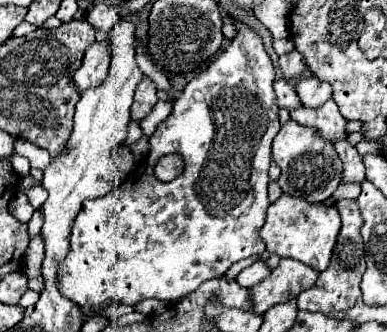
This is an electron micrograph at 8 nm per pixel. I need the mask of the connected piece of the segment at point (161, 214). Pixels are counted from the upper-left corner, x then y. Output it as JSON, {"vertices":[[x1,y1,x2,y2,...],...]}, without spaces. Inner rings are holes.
{"vertices":[[237,21,237,31,239,33,233,37,231,45,213,59,213,63,207,67,207,71,201,73,199,77,191,79,187,83,187,87,179,93,171,115,163,123,159,123,159,127,151,135,151,139,149,139,151,151,145,157,145,161,141,161,137,165,137,169,133,173,129,173,129,177,125,179,125,183,121,187,109,191,103,197,87,199,83,203,83,209,79,211,79,215,77,215,77,219,73,223,73,229,71,229,71,251,63,261,63,269,59,271,59,291,63,291,63,295,69,297,79,307,97,307,97,305,105,305,109,301,119,301,123,305,135,305,135,303,139,303,143,299,151,299,151,297,153,299,175,301,175,299,185,297,187,293,195,291,203,281,213,279,217,275,223,275,235,261,251,257,251,255,261,255,265,251,265,243,261,243,259,229,265,223,265,211,269,207,269,199,267,199,269,175,267,175,267,169,269,169,269,161,271,161,271,141,273,141,273,137,277,135,277,131,281,127,279,109,277,109,275,95,273,95,275,69,273,69,273,63,271,63,265,47,261,43,261,37,257,33,253,33,247,25,239,23,239,21],[167,153,181,153,183,161,185,161,185,171,177,179,173,179,169,183,163,183,163,181,159,181,155,177,153,167,155,167,157,159,161,155,167,155]]}

